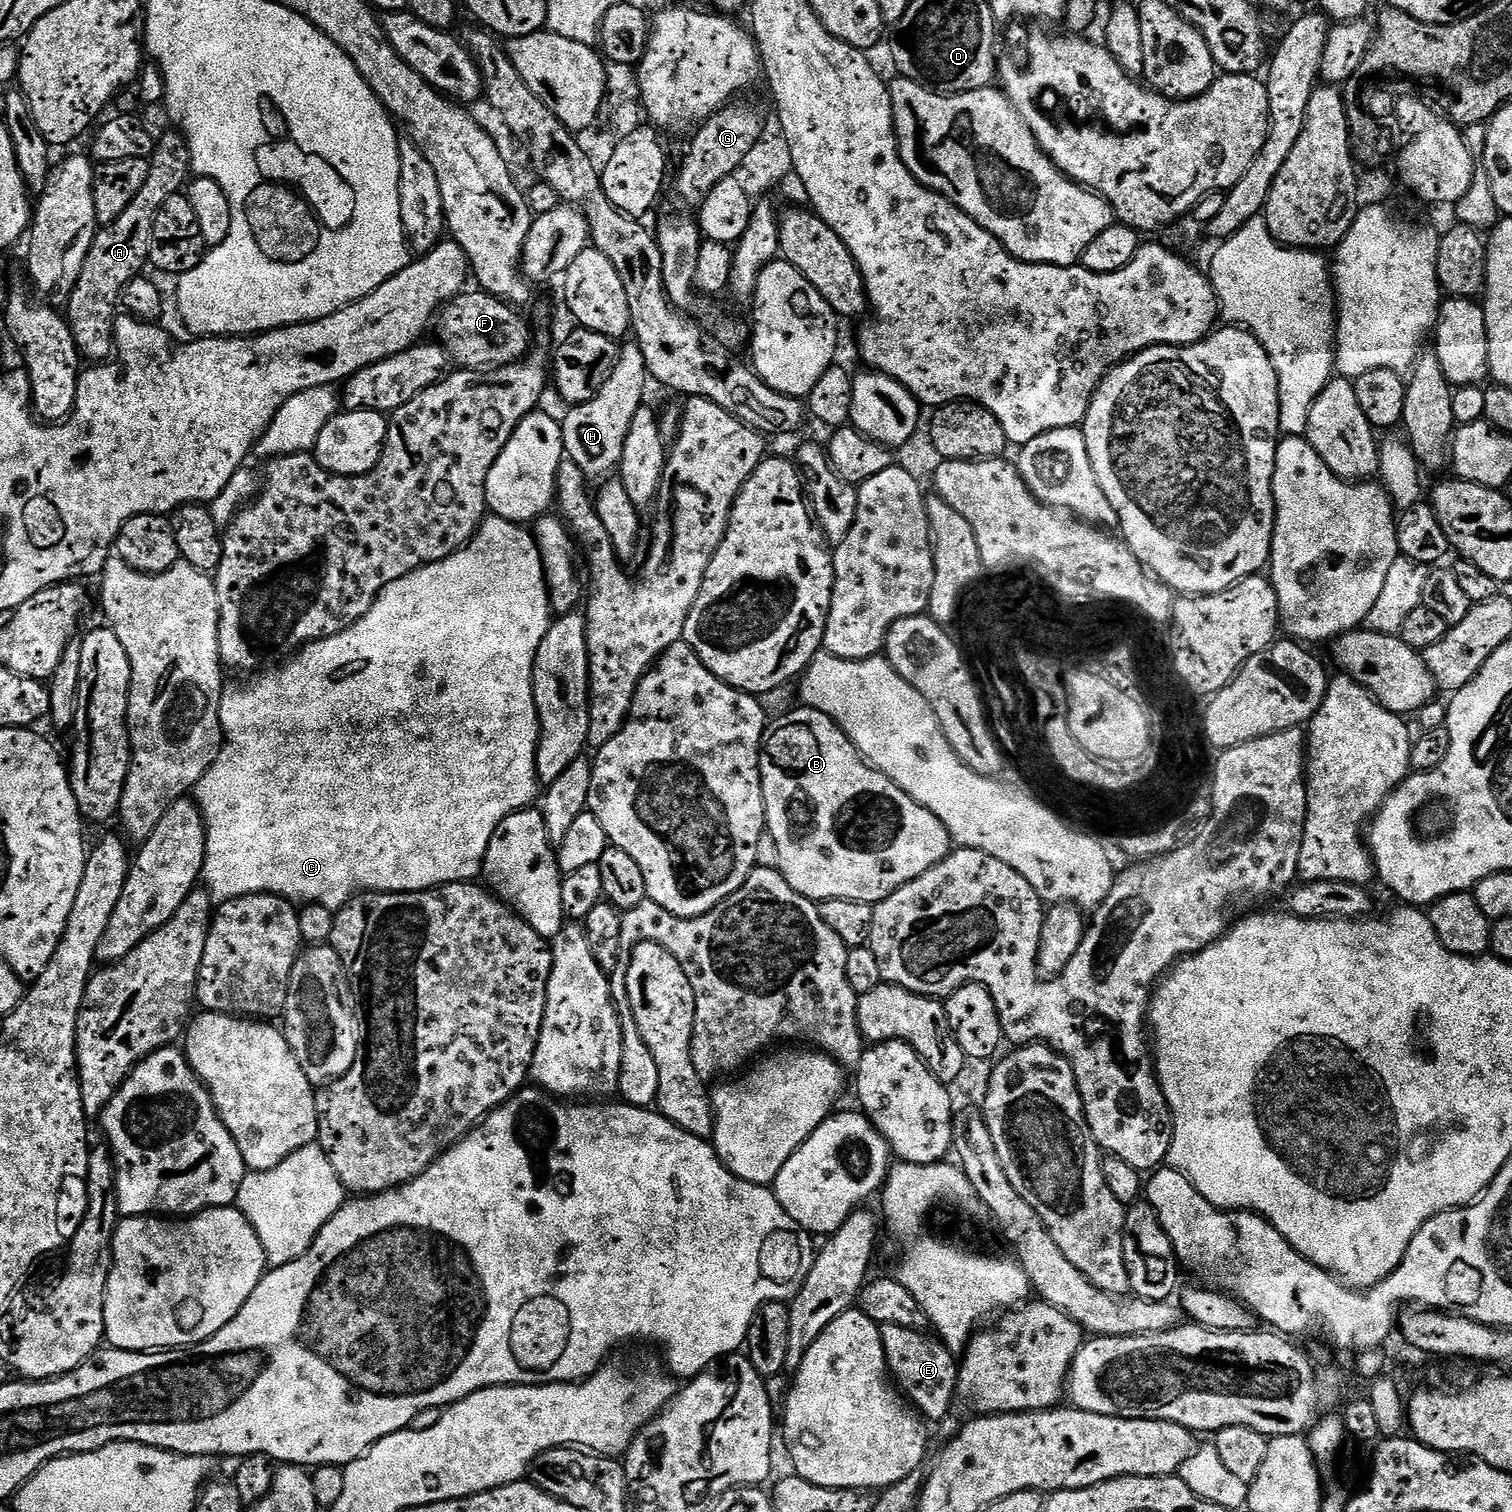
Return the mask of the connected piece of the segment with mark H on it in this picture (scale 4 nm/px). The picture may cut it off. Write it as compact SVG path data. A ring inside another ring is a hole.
M628 343L621 347L620 357L602 390L586 403L569 407L568 413L562 416L567 459L573 460L588 478L608 478L619 469L622 446L626 446L626 434L630 434L630 422L634 422L634 414L638 414L645 403L644 387L650 384L646 358L642 358L639 344Z

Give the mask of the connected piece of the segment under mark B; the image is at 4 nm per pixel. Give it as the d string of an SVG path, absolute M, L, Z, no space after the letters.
M796 706L793 712L767 725L760 773L766 806L764 823L778 846L778 871L808 900L846 898L875 906L906 882L914 882L914 878L938 866L953 851L952 835L942 821L867 763L843 728L816 708Z

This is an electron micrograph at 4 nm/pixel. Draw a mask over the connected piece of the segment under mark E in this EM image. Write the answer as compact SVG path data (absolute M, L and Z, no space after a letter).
M886 1324L881 1327L880 1337L886 1354L888 1371L891 1379L902 1389L913 1408L920 1413L925 1421L939 1422L949 1415L952 1408L952 1399L958 1396L958 1360L952 1351L945 1346L939 1338L933 1338L919 1328L907 1328L897 1324Z

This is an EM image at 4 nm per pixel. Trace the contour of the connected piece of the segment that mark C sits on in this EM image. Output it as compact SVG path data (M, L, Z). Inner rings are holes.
M488 514L481 520L475 536L454 554L450 554L445 560L425 564L424 567L390 582L390 586L386 586L377 594L374 606L370 606L367 614L358 622L354 622L354 626L325 640L316 640L312 644L304 645L285 663L289 664L284 669L273 667L271 670L264 670L253 675L249 679L253 680L249 684L242 685L241 688L229 687L220 698L220 725L224 731L224 745L220 748L214 766L210 766L210 770L206 770L206 774L197 782L194 789L194 799L200 808L200 817L204 820L204 832L206 833L202 884L208 895L212 897L213 901L223 902L239 896L248 896L251 892L272 892L276 896L283 896L285 900L299 902L301 905L321 904L327 908L339 910L352 897L360 895L363 891L427 892L429 888L438 888L442 884L462 884L475 881L481 875L484 855L490 846L490 838L494 838L494 830L498 830L498 826L511 812L520 812L523 808L529 807L535 801L532 799L535 796L537 799L538 796L536 743L540 737L540 719L534 702L532 671L534 670L534 658L538 654L538 646L542 646L542 638L546 634L553 616L552 605L548 599L548 585L544 583L544 564L540 561L540 548L536 545L535 537L527 527L512 524L509 520L502 520L498 516Z

